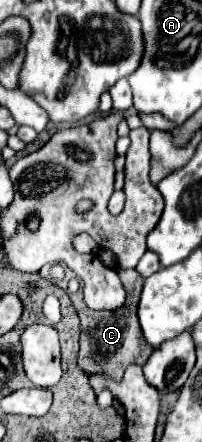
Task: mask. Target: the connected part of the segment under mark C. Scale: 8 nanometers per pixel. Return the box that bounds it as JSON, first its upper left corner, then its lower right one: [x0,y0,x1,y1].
[72,269,152,377]

